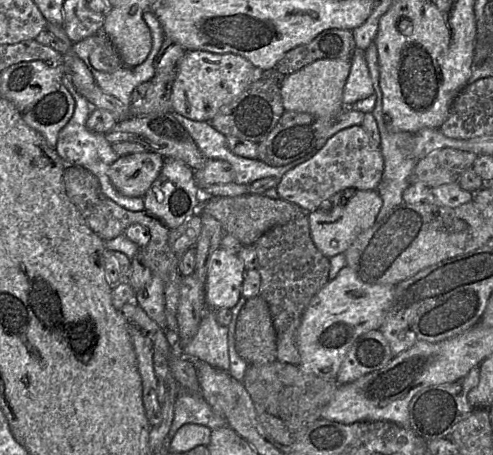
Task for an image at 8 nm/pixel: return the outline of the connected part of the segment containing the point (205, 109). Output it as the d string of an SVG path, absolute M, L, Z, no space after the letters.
M187 51L178 68L171 91L172 112L194 121L210 122L222 107L238 97L258 79L258 71L240 55L216 54L208 51Z

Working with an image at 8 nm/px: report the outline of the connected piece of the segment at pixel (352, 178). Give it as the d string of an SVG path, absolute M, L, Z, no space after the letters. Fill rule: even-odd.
M354 125L331 136L310 159L286 172L276 186L281 200L298 205L307 213L314 212L336 193L346 189L377 190L384 172L380 149L375 148L364 128Z

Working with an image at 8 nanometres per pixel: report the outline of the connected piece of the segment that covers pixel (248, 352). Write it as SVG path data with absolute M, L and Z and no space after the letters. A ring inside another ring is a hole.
M260 295L247 299L241 308L234 343L238 355L249 365L264 365L276 360L276 331L270 308Z

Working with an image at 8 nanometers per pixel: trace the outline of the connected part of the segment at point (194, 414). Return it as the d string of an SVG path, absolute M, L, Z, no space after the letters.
M180 388L167 438L171 439L177 430L187 423L204 425L211 430L227 426L225 418L215 413L200 393L186 392Z

